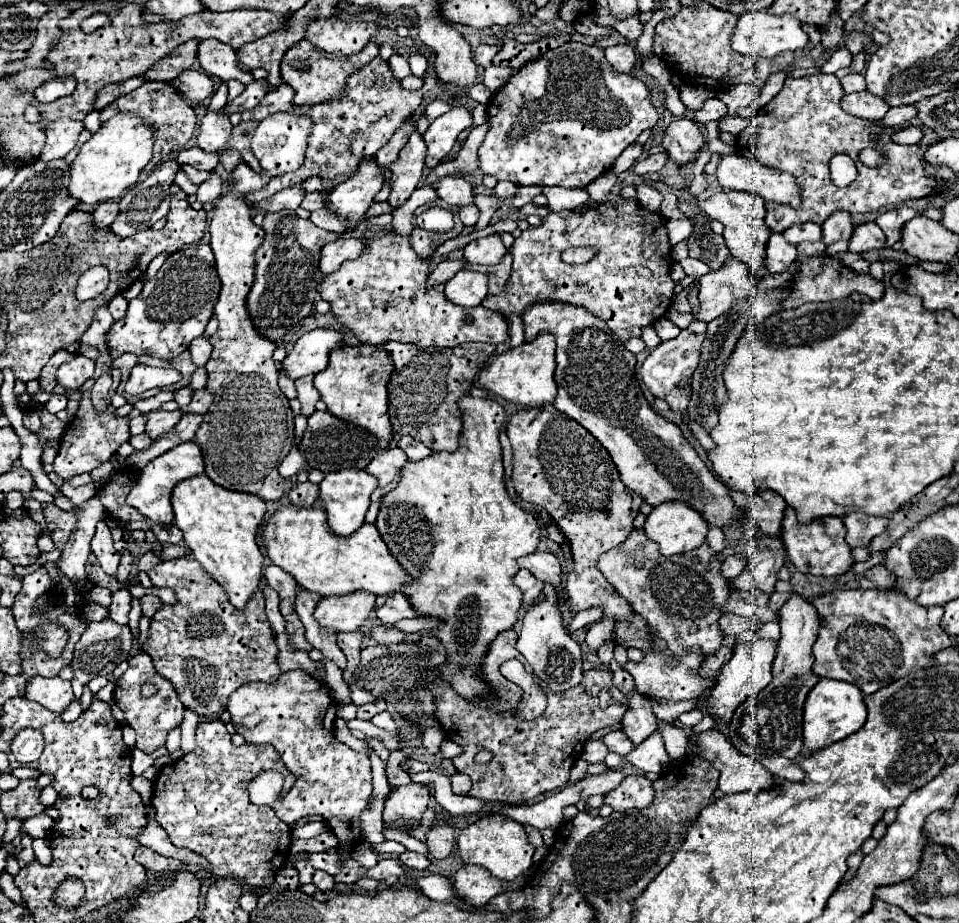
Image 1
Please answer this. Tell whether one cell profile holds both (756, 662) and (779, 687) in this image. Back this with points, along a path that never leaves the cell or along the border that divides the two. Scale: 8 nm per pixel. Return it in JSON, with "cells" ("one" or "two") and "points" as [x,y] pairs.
{"cells":"two","points":[[728,723],[732,719],[734,710],[743,701],[760,693],[771,682],[772,664],[777,654],[778,640]]}

